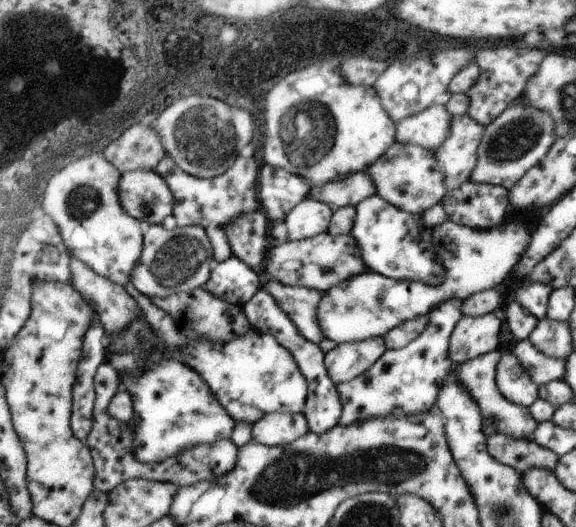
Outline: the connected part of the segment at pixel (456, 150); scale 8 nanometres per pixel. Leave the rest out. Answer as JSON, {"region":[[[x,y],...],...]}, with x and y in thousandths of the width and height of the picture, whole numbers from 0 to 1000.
{"region":[[[814,216],[786,220],[776,269],[752,288],[773,330],[776,364],[797,357],[821,330],[825,315],[832,311],[832,273],[839,254],[842,239],[825,231]]]}

